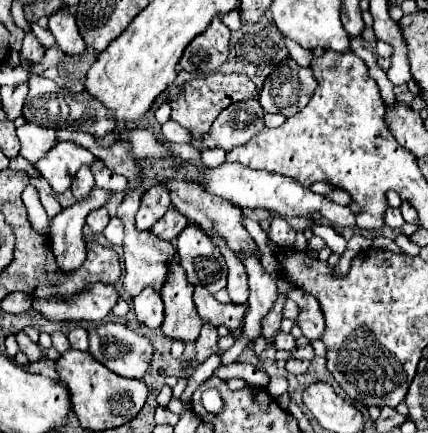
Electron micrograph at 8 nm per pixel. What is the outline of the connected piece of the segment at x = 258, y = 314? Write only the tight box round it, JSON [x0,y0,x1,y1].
[222,254,276,364]

